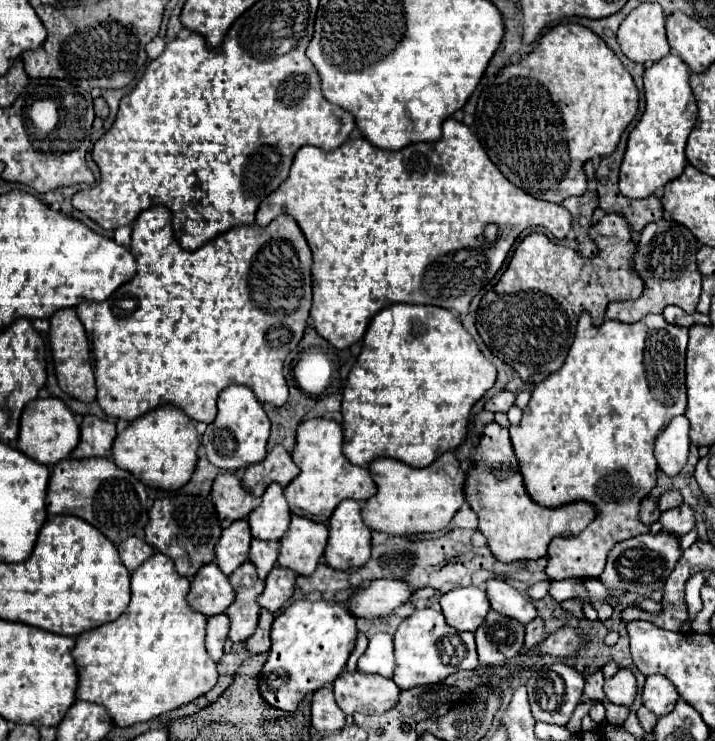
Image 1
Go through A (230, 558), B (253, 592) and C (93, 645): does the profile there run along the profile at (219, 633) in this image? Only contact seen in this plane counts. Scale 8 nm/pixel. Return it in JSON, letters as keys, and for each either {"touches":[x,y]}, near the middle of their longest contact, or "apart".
{"A":"apart","B":{"touches":[229,624]},"C":{"touches":[205,645]}}

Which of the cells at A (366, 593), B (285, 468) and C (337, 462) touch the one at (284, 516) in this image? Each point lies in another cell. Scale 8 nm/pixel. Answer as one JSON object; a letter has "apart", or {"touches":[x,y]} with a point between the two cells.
{"A":"apart","B":{"touches":[271,483]},"C":{"touches":[286,501]}}

